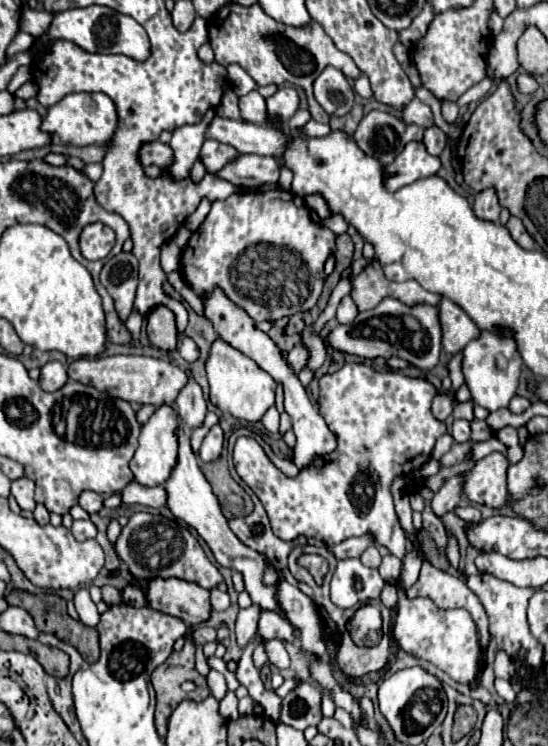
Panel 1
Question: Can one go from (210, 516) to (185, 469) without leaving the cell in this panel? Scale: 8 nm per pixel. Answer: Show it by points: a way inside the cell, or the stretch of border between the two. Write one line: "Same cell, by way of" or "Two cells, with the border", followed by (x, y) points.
Same cell, by way of (202, 492)

